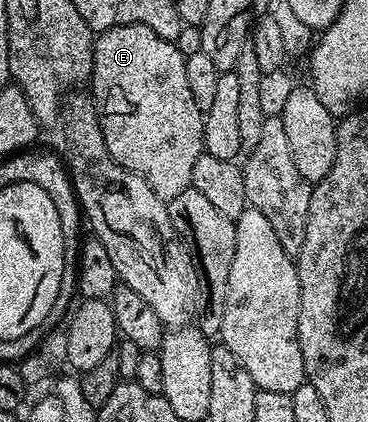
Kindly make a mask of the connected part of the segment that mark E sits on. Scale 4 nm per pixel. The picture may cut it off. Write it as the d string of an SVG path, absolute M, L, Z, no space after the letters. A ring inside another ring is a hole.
M130 23L117 25L95 35L93 69L89 90L99 108L99 124L105 145L115 163L139 175L157 193L157 197L170 201L177 193L191 186L193 164L203 150L203 110L193 101L189 80L185 77L187 56L182 55L174 41L161 37L149 25Z

